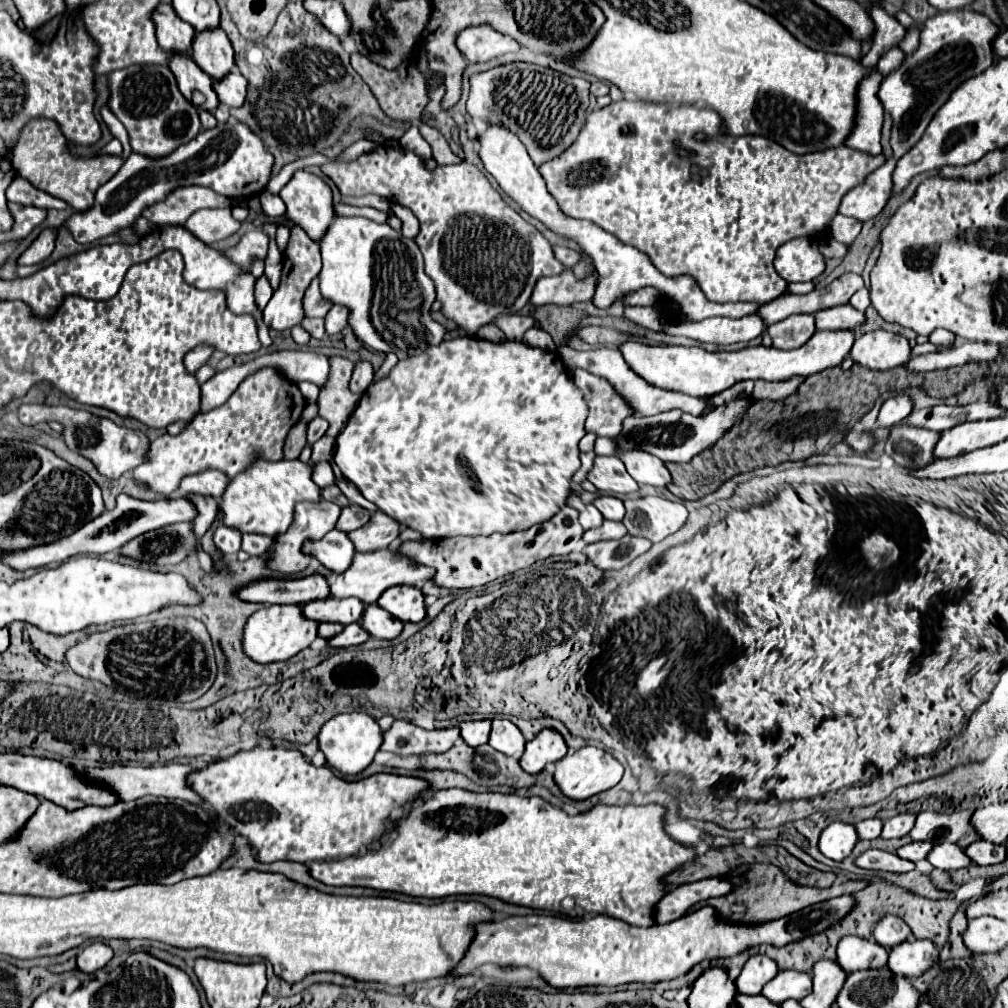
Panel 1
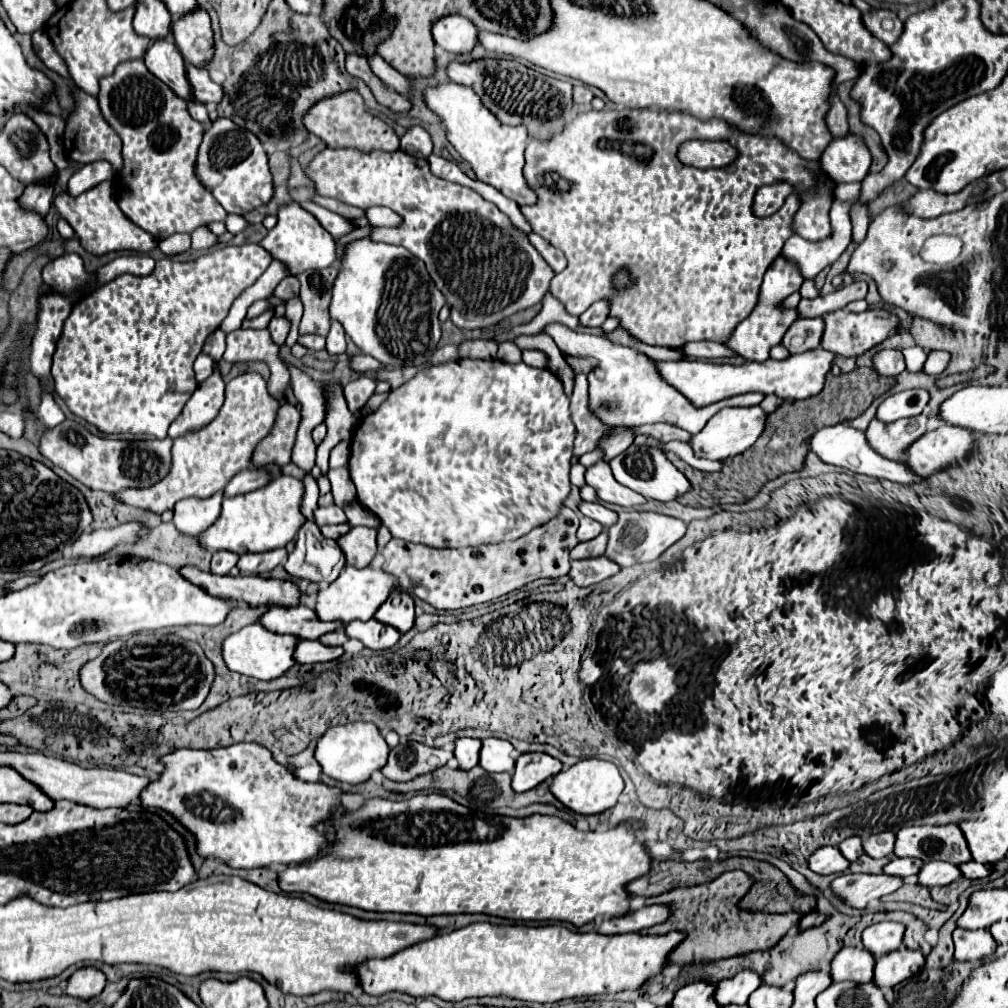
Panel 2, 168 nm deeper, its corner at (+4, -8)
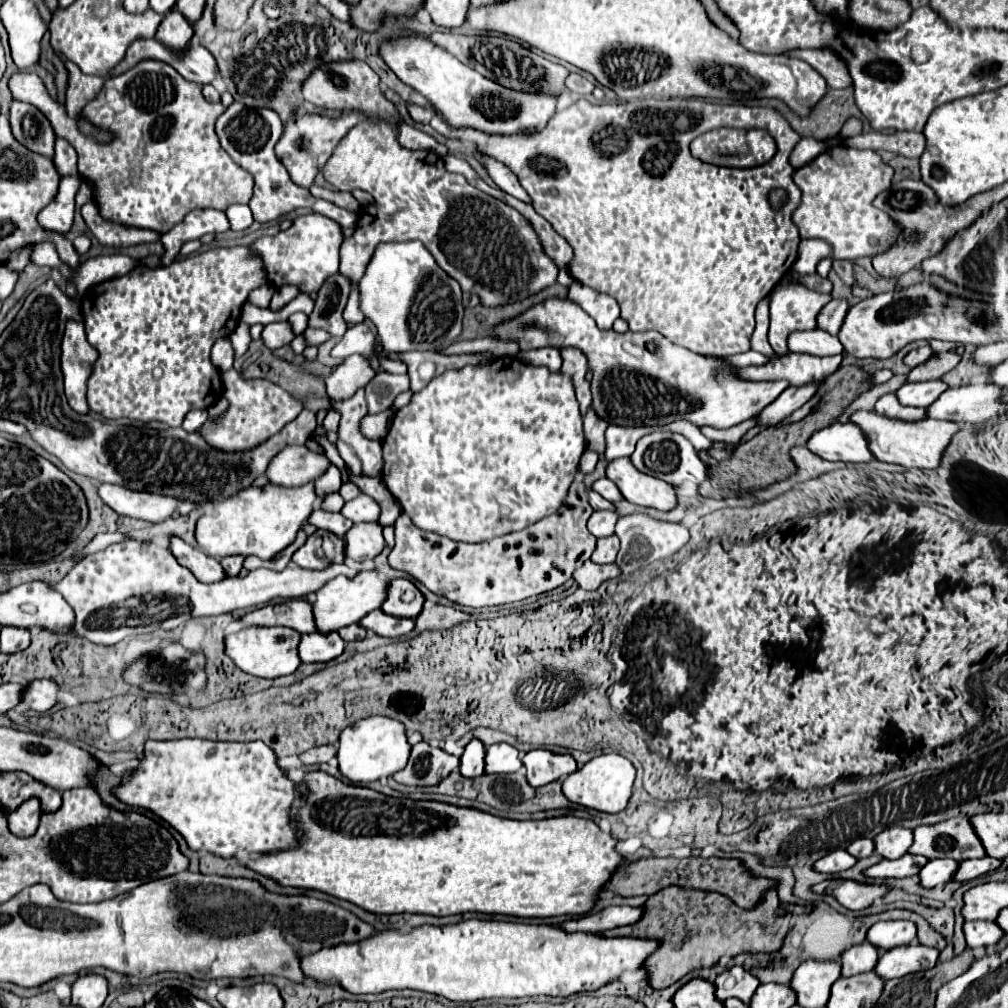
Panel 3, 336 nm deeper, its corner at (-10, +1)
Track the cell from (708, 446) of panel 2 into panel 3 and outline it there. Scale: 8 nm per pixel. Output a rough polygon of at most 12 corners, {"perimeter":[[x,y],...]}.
{"perimeter":[[818,383],[788,387],[754,417],[774,427],[814,397]]}

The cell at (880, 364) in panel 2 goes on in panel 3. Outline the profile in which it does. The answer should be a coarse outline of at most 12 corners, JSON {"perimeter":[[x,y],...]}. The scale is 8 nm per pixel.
{"perimeter":[[930,345],[918,347],[904,357],[904,363],[912,369],[928,361],[934,351]]}

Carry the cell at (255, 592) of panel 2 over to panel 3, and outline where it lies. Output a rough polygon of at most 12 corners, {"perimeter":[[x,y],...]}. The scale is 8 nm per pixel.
{"perimeter":[[172,537],[172,553],[198,581],[226,577],[222,565],[202,549]]}

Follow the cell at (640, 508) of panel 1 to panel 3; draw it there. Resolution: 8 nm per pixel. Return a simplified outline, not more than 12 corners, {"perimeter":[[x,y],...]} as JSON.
{"perimeter":[[646,513],[620,517],[616,563],[624,575],[674,555],[682,523]]}

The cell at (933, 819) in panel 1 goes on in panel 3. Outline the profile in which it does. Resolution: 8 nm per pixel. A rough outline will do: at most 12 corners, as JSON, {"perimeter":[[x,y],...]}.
{"perimeter":[[968,817],[914,829],[928,859],[986,857]]}

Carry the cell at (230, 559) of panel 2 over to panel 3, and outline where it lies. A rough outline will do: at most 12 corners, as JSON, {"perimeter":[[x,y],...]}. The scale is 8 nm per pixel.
{"perimeter":[[244,557],[220,559],[228,577],[240,573]]}

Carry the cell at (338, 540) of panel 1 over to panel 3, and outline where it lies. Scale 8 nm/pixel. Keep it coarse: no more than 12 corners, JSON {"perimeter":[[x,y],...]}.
{"perimeter":[[316,535],[294,553],[292,561],[304,569],[326,569],[328,559],[316,555]]}

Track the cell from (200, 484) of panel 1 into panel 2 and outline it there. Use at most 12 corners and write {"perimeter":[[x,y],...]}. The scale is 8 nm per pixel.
{"perimeter":[[266,468],[242,470],[224,488],[226,496],[254,492],[272,482]]}

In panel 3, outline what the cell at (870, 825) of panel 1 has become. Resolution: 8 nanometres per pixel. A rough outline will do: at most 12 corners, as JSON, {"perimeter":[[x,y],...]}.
{"perimeter":[[860,837],[848,845],[856,859],[874,853],[874,841]]}

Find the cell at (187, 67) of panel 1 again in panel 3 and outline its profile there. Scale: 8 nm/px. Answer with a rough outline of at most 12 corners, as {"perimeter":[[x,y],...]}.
{"perimeter":[[170,11],[156,31],[162,45],[186,49],[192,27],[178,11]]}

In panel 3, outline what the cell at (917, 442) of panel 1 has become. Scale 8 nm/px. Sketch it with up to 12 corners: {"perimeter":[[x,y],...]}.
{"perimeter":[[894,393],[880,397],[874,411],[898,421],[922,421],[926,409],[904,407]]}

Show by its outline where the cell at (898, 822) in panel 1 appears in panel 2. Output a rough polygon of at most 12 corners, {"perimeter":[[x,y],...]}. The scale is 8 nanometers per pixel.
{"perimeter":[[894,832],[866,838],[862,846],[870,858],[894,852]]}

